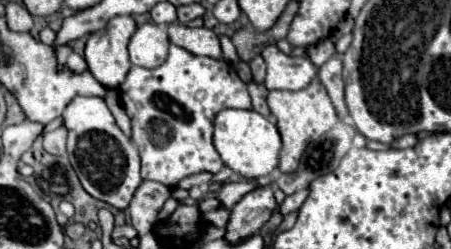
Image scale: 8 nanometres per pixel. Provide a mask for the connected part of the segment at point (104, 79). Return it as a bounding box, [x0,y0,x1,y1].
[85,16,137,88]

